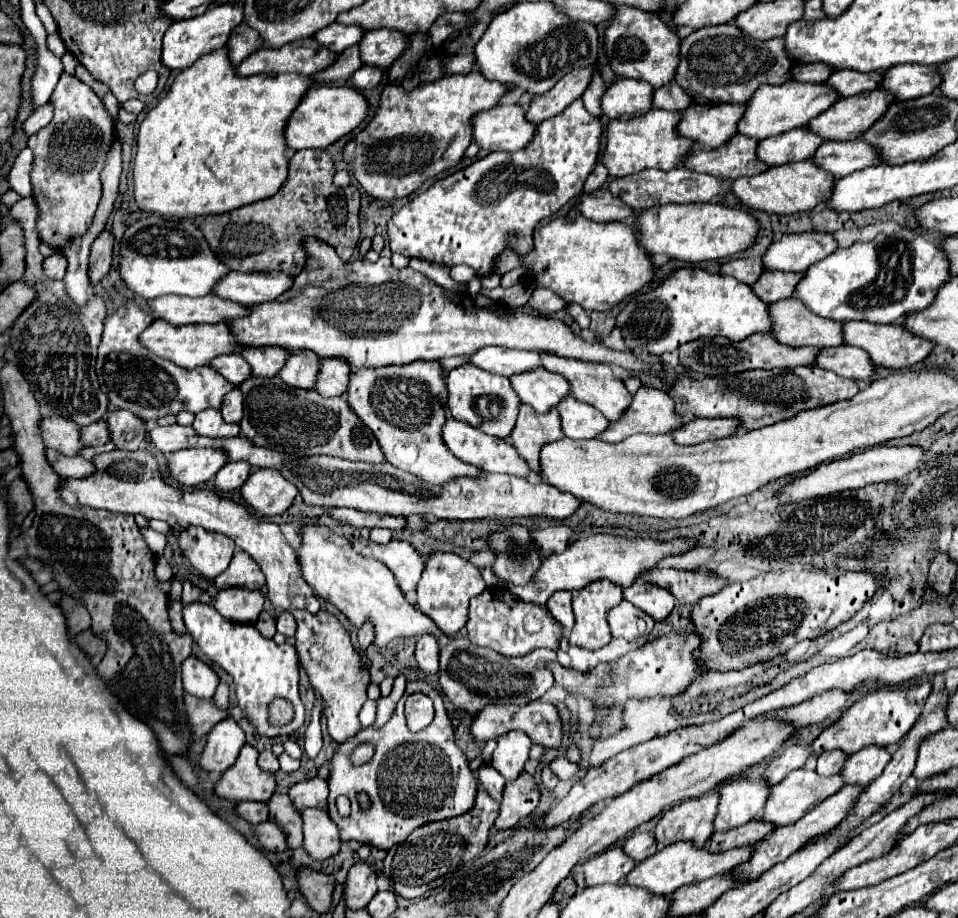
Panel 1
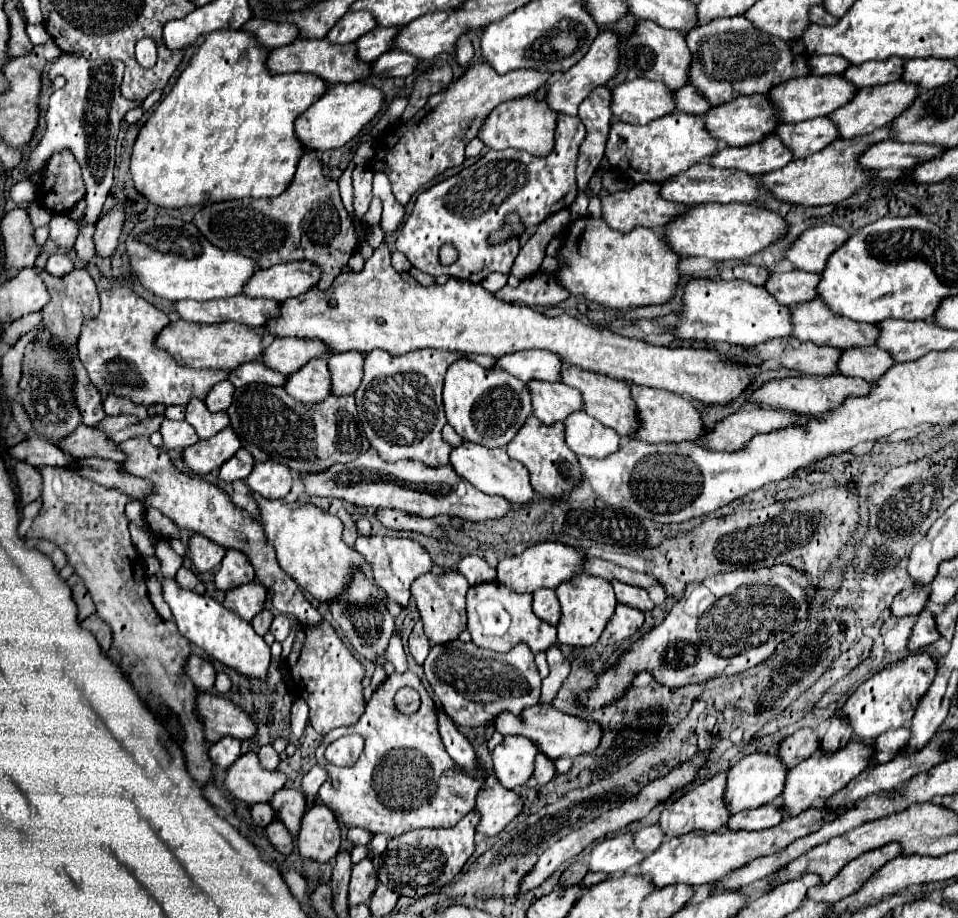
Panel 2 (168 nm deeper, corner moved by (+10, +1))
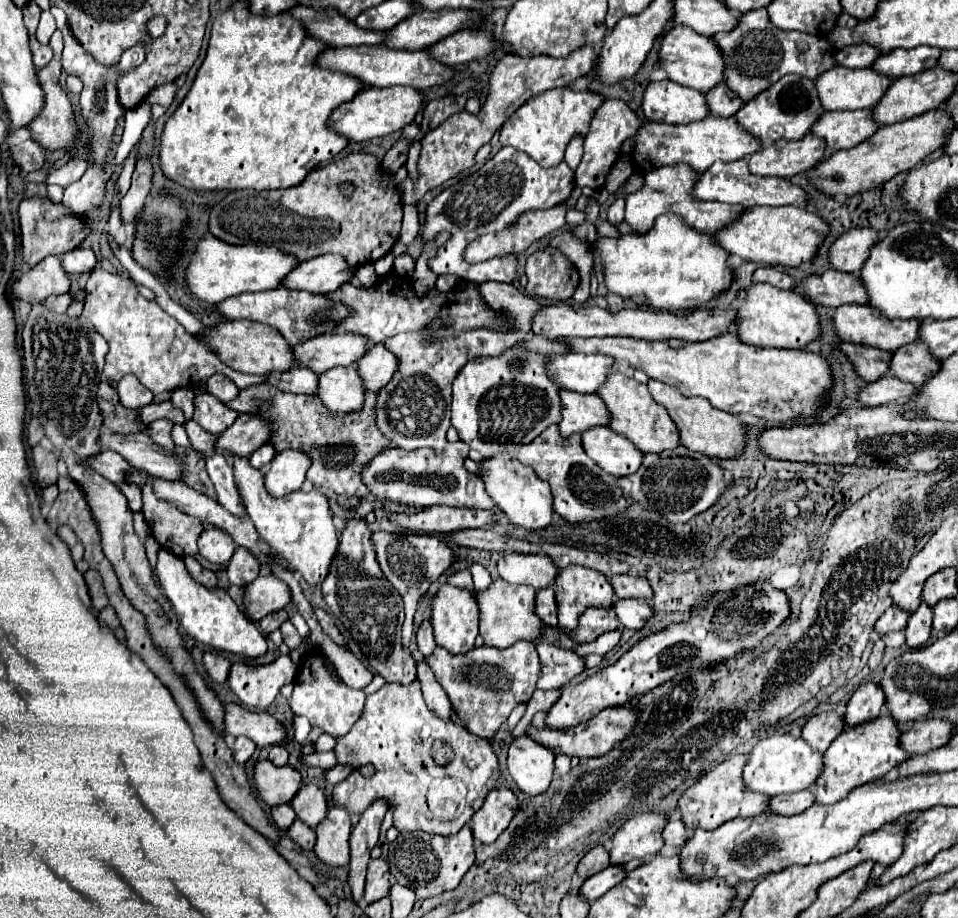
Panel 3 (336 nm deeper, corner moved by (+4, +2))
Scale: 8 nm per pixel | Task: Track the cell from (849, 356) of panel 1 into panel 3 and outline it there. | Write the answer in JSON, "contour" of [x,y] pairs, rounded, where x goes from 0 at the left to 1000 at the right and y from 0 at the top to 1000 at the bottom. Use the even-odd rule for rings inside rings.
{"contour":[[[962,373],[946,375],[944,379],[937,379],[931,386],[925,407],[958,420],[971,410],[971,405],[977,405],[981,399],[981,394],[977,394],[977,390],[973,390],[969,386],[971,383],[969,383],[967,375],[962,375]]]}

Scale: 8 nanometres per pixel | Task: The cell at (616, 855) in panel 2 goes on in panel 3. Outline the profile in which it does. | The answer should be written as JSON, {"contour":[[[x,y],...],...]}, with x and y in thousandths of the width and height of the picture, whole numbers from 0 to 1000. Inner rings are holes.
{"contour":[[[662,887],[651,900],[639,911],[637,939],[651,941],[658,937],[674,937],[689,928],[691,902],[695,898],[693,887]]]}

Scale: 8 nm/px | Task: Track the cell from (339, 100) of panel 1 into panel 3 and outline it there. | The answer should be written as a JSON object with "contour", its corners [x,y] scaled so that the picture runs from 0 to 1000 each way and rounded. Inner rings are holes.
{"contour":[[[382,94],[367,107],[367,111],[359,111],[347,122],[347,126],[342,129],[342,139],[353,144],[355,148],[359,148],[363,155],[388,153],[388,150],[420,142],[424,135],[428,135],[432,131],[438,115],[441,115],[441,105],[432,96],[426,96],[426,94],[407,94],[407,96]]]}

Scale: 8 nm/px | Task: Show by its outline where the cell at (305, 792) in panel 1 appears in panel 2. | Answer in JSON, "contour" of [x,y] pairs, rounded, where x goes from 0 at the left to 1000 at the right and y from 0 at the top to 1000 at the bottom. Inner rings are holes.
{"contour":[[[330,833],[330,836],[326,836],[326,838],[322,840],[322,844],[317,846],[317,853],[315,853],[315,862],[317,862],[317,866],[319,866],[322,877],[326,877],[332,859],[336,857],[338,851],[342,851],[342,842],[338,840],[338,836]]]}

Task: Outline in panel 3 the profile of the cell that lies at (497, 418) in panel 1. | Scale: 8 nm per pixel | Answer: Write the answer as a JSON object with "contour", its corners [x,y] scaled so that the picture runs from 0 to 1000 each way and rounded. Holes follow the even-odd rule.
{"contour":[[[532,379],[522,388],[497,390],[480,401],[472,418],[472,464],[493,490],[499,490],[503,497],[518,497],[526,492],[537,495],[543,484],[555,481],[568,466],[585,458],[585,420],[570,410],[568,392],[568,386],[551,386],[541,379]]]}

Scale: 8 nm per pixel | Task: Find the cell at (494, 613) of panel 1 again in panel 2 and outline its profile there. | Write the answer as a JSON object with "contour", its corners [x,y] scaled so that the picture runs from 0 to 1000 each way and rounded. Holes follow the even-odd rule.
{"contour":[[[520,633],[516,635],[501,635],[491,639],[489,644],[489,687],[493,692],[493,700],[497,700],[503,707],[511,709],[528,709],[534,707],[541,698],[549,700],[555,711],[566,711],[576,700],[580,698],[580,683],[568,679],[562,674],[555,666],[555,648],[553,646],[537,646],[522,637]]]}

